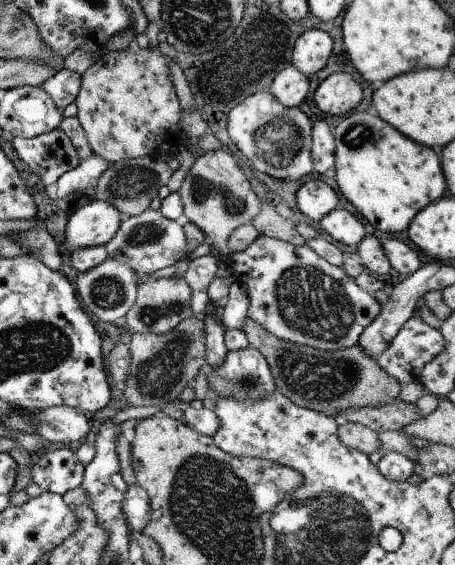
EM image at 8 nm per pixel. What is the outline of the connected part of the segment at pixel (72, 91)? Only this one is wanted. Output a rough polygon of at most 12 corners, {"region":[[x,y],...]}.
{"region":[[68,68],[42,83],[64,109],[76,101],[81,75]]}

